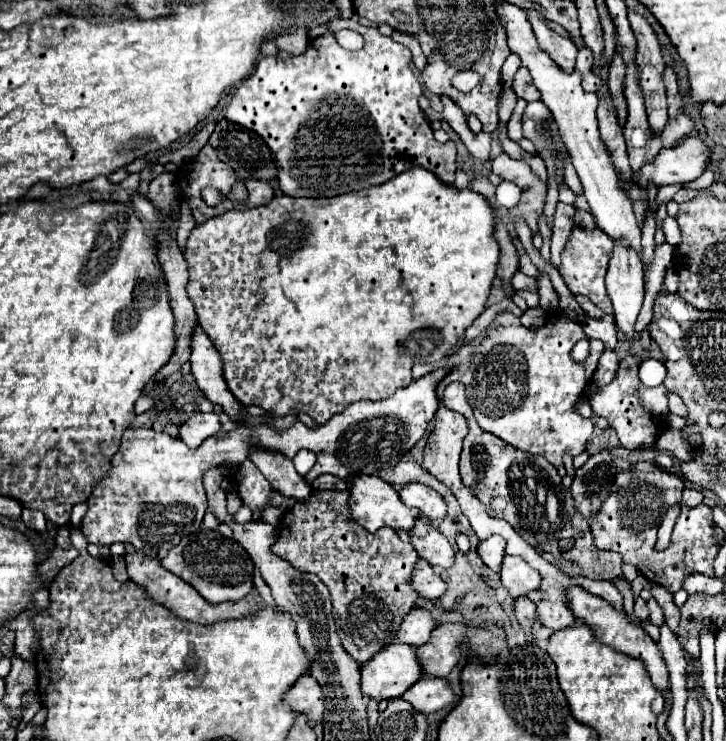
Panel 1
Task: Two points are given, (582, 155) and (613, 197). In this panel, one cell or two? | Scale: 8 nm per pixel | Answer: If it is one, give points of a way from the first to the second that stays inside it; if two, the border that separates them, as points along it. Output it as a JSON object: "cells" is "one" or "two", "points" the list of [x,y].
{"cells":"one","points":[[598,174]]}

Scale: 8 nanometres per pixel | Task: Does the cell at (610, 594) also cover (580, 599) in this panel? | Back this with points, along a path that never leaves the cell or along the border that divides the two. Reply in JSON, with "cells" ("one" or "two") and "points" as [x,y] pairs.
{"cells":"two","points":[[579,584],[582,588],[588,590],[589,593],[609,602],[609,605],[612,605],[616,610],[623,611]]}

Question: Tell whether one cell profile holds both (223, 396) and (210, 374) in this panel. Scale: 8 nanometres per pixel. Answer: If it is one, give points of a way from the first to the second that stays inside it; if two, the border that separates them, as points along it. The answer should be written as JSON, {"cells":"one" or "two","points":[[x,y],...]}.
{"cells":"one","points":[[214,385]]}

